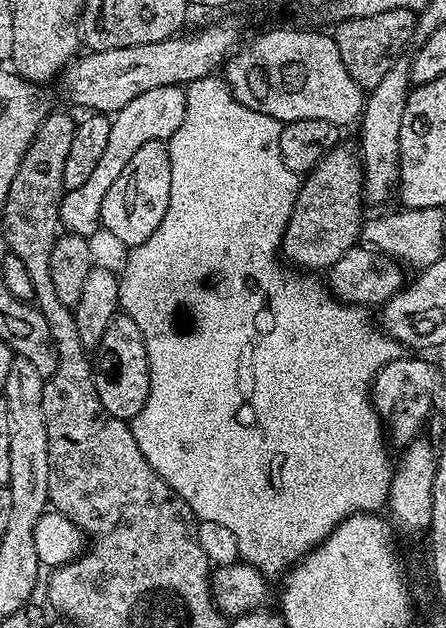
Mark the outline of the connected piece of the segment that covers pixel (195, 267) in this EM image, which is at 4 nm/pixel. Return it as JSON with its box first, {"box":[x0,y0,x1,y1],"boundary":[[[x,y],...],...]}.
{"box":[118,75,361,575],"boundary":[[[212,75],[202,77],[190,82],[186,86],[187,98],[185,99],[185,119],[181,119],[181,127],[172,135],[167,142],[169,159],[171,160],[171,178],[169,179],[169,207],[165,211],[165,219],[145,239],[145,243],[134,246],[127,257],[127,266],[119,280],[118,308],[126,316],[133,318],[141,327],[141,335],[145,339],[145,351],[149,359],[149,399],[145,399],[145,407],[136,417],[132,417],[129,424],[133,431],[133,439],[137,439],[137,447],[141,447],[141,455],[157,471],[173,491],[195,512],[199,521],[209,523],[221,523],[237,535],[239,544],[239,556],[246,564],[258,569],[264,575],[271,573],[282,574],[290,570],[296,561],[300,561],[306,553],[322,543],[336,527],[346,519],[343,509],[339,513],[283,513],[283,497],[279,497],[279,481],[271,481],[271,469],[273,462],[267,461],[267,451],[259,453],[259,417],[263,417],[263,405],[259,405],[261,393],[267,393],[266,381],[272,381],[273,377],[267,377],[267,369],[273,369],[275,352],[280,349],[279,333],[283,329],[339,329],[350,320],[359,320],[361,312],[352,311],[338,297],[332,295],[326,284],[319,281],[318,276],[310,272],[296,271],[288,267],[281,260],[281,246],[283,244],[283,232],[291,218],[291,212],[295,210],[295,196],[299,194],[300,178],[281,159],[281,147],[279,136],[283,125],[277,119],[265,115],[261,111],[253,111],[245,107],[240,101],[231,95],[231,89],[226,80]]]}

